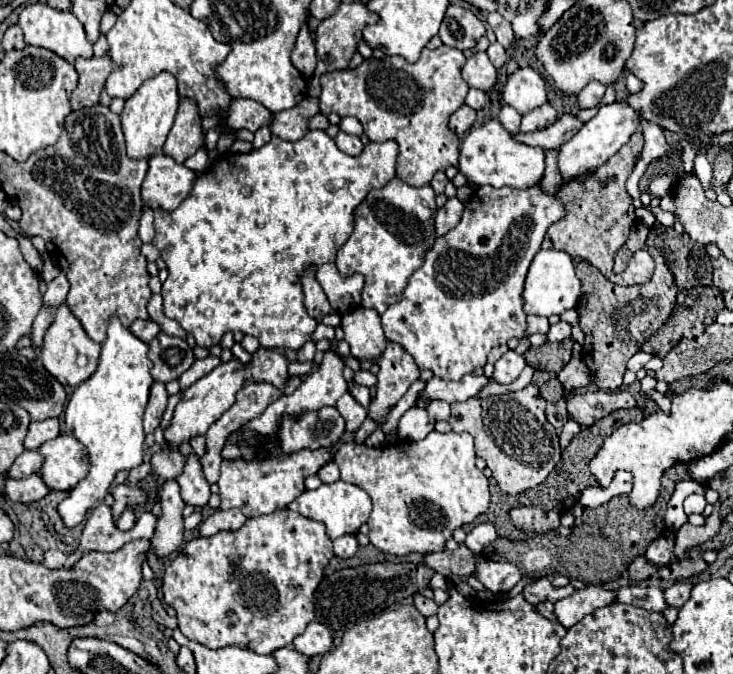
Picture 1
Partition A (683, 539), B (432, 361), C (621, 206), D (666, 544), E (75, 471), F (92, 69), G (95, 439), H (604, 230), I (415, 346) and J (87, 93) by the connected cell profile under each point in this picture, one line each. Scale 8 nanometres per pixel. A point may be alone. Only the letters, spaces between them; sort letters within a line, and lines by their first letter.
A
B I
C H
D
E
F J
G

